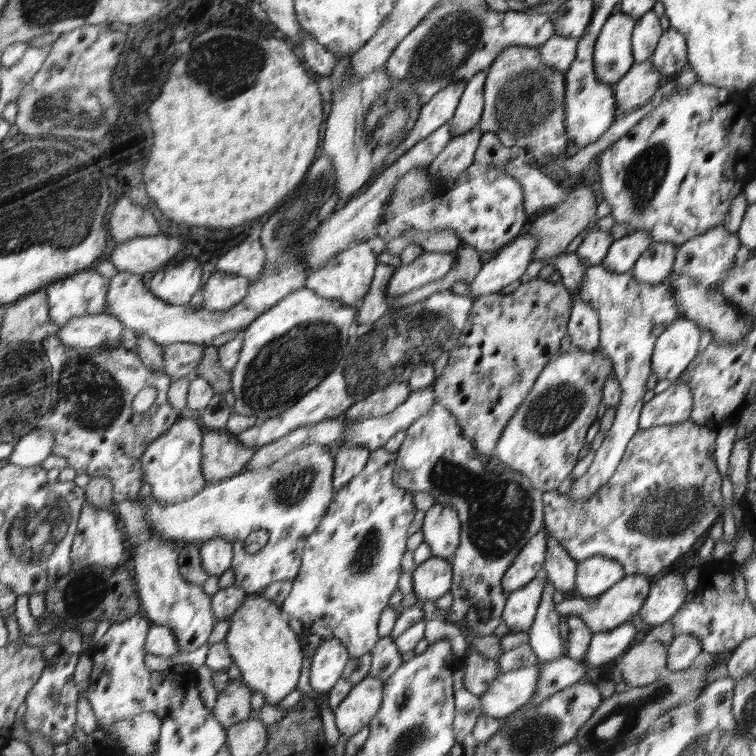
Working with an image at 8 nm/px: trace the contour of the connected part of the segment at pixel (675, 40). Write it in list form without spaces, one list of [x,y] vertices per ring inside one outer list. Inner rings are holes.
[[[671,27],[659,38],[657,48],[650,62],[662,76],[672,77],[682,70],[687,62],[687,43],[685,37]]]

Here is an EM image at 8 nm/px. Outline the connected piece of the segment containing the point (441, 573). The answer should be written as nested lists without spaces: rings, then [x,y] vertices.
[[[430,557],[417,566],[409,576],[410,590],[414,591],[418,602],[438,601],[450,592],[453,583],[453,562],[438,557]]]

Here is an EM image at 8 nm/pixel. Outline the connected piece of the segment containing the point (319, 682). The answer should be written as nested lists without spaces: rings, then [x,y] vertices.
[[[338,639],[315,641],[315,654],[310,666],[310,686],[318,693],[328,693],[338,682],[344,666],[347,666],[347,645]]]

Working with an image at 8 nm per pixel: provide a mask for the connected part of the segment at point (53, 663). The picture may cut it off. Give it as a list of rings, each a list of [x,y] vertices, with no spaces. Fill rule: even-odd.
[[[62,651],[48,659],[47,670],[43,672],[39,683],[27,696],[28,710],[24,716],[25,728],[33,734],[45,734],[56,748],[67,744],[76,736],[77,718],[79,717],[80,690],[76,688],[76,668],[82,653]]]

